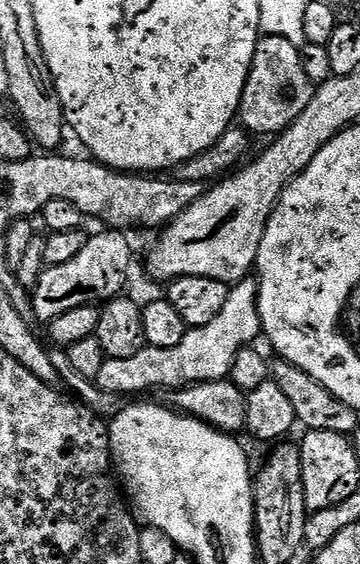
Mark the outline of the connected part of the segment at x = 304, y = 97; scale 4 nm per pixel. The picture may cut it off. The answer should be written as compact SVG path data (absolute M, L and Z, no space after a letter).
M264 35L256 44L254 61L242 93L239 122L245 131L256 135L276 137L287 130L291 123L310 104L314 82L304 68L301 48L284 37Z

